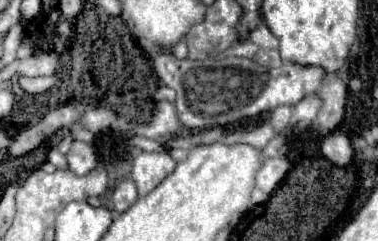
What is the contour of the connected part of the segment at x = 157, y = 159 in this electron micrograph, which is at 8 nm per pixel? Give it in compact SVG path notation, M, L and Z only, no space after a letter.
M139 153L131 171L139 197L145 197L149 191L153 191L175 167L177 163L169 157L169 153Z

